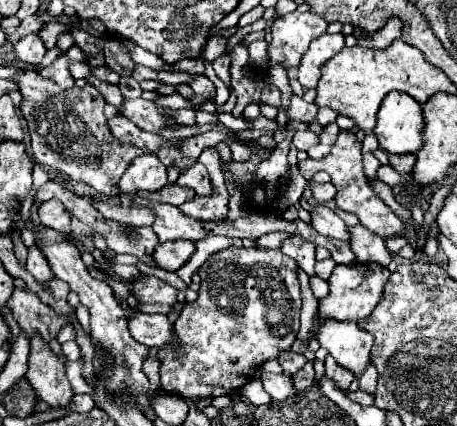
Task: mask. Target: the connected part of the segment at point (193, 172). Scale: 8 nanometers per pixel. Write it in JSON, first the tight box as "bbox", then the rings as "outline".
{"bbox":[176,162,212,196],"outline":[[[196,162],[196,164],[192,164],[188,170],[184,170],[184,172],[180,174],[180,178],[176,180],[176,184],[192,188],[198,196],[208,196],[208,194],[212,194],[208,170],[206,170],[206,166],[200,164],[200,162]]]}

